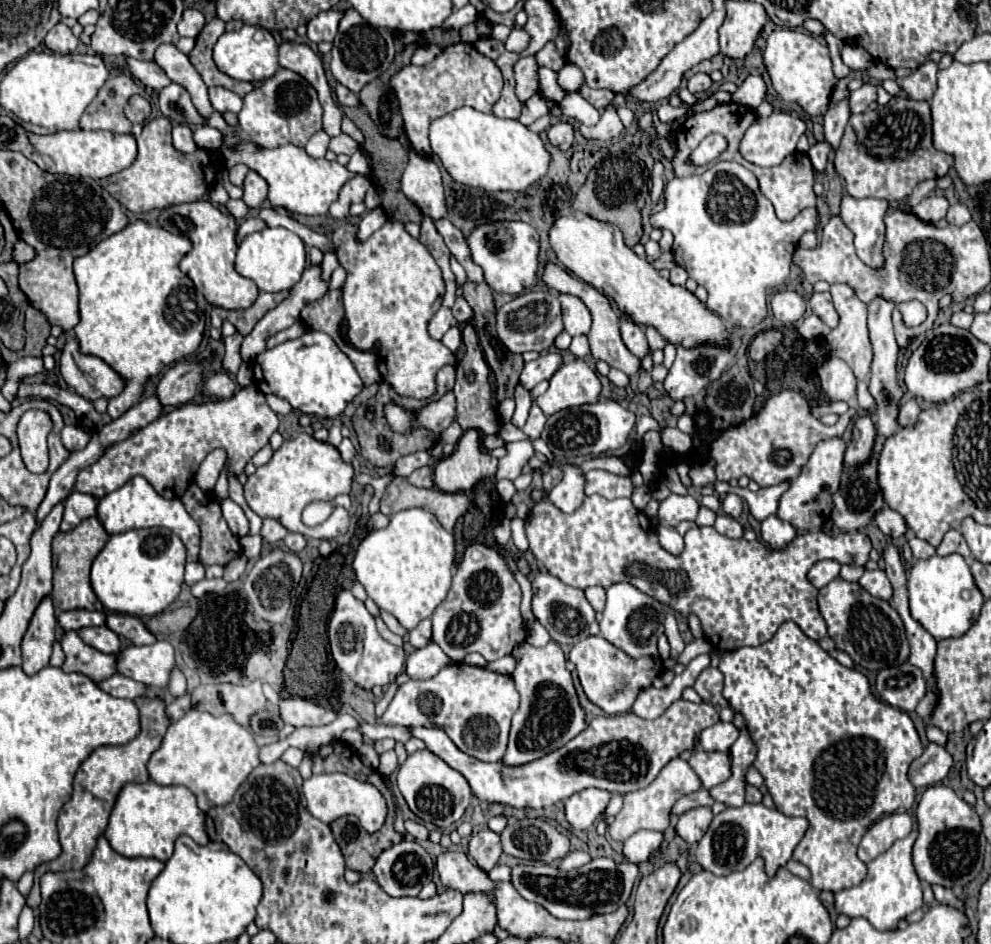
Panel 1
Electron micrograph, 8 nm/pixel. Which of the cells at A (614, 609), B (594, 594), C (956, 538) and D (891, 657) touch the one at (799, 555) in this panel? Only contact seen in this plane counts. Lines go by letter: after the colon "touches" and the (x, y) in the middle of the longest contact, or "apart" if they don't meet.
A: touches (642, 591)
B: touches (595, 585)
C: apart
D: touches (825, 622)

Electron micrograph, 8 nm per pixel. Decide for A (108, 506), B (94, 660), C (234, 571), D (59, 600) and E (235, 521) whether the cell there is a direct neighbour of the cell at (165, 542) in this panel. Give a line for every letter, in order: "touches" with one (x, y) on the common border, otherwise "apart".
A: touches (162, 527)
B: apart
C: apart
D: touches (90, 574)
E: apart

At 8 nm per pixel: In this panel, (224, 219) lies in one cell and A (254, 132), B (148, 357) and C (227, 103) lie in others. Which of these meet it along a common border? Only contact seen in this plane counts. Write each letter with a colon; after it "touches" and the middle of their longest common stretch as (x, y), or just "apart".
A: apart
B: touches (182, 259)
C: apart

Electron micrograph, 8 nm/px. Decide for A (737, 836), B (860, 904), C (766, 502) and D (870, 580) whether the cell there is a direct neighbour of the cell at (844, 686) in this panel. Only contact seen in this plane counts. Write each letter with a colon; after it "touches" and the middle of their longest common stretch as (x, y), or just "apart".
A: touches (794, 816)
B: touches (856, 884)
C: apart
D: apart

